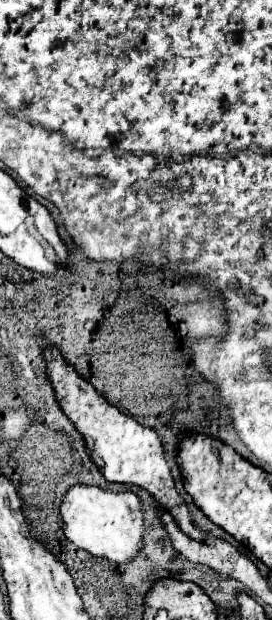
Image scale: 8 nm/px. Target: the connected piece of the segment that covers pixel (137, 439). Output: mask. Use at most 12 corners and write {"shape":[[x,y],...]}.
{"shape":[[46,352],[62,410],[108,482],[144,488],[194,540],[162,438]]}

